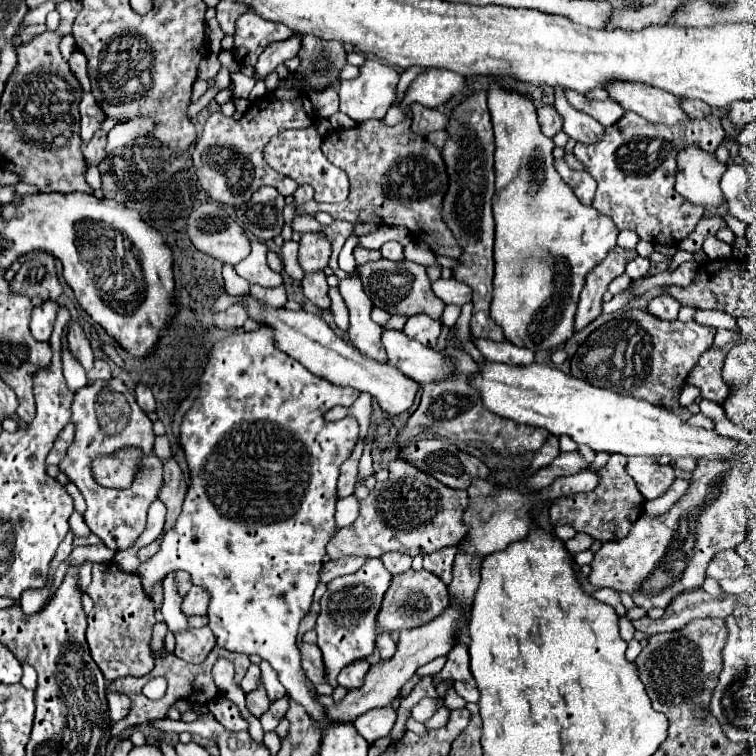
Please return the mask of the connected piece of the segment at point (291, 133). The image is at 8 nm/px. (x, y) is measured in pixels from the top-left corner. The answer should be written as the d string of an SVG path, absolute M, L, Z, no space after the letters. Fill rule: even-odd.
M315 125L305 127L305 129L289 129L283 131L279 135L275 135L267 147L265 147L265 159L267 163L279 171L281 175L291 177L293 181L297 181L299 185L309 183L315 189L315 201L323 201L323 203L341 203L347 199L349 195L349 179L347 175L331 165L327 161L327 157L321 153L321 137L315 129Z

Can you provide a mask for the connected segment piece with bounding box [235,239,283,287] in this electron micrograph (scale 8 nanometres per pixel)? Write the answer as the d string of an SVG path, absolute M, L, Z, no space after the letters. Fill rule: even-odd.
M251 239L251 253L235 265L237 273L249 283L257 283L261 287L277 287L283 283L283 275L275 273L267 265L267 245L259 239Z

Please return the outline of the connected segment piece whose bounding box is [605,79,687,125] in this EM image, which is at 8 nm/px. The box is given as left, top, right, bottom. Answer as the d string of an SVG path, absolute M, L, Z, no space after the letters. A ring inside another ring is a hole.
M611 79L605 85L605 91L613 101L621 103L625 111L633 111L651 123L677 125L687 119L679 107L679 99L667 91L623 79Z

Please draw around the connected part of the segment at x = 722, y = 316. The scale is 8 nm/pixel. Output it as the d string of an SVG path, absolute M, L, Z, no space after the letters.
M695 311L693 319L699 325L707 325L707 327L715 327L715 329L729 329L729 331L737 331L733 329L735 319L729 313L723 311Z

